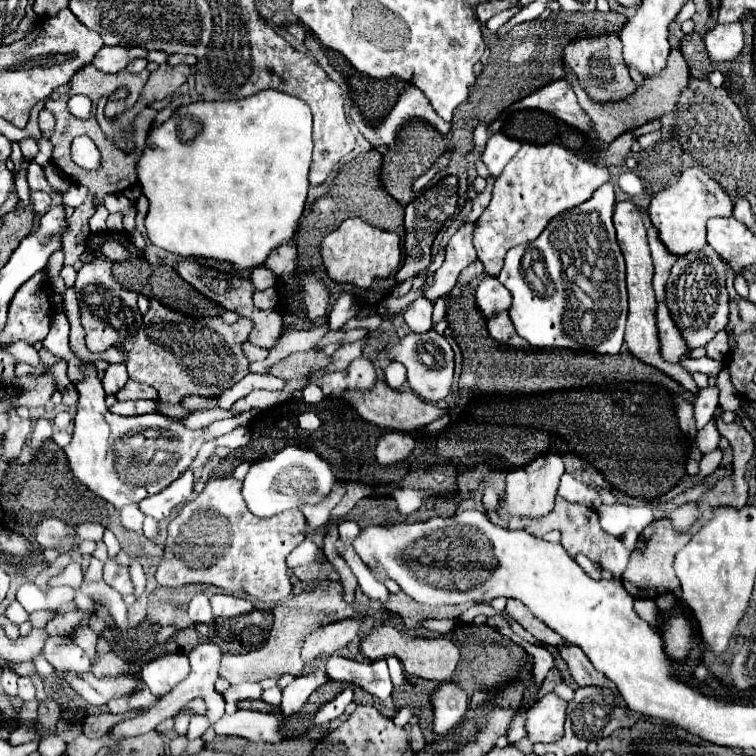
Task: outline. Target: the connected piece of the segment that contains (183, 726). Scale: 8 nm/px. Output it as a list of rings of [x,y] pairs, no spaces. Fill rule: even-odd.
[[[184,709],[184,711],[180,711],[176,717],[174,717],[174,729],[176,729],[176,733],[178,735],[184,735],[186,733],[186,729],[188,729],[188,721],[190,721],[190,711],[188,709]]]

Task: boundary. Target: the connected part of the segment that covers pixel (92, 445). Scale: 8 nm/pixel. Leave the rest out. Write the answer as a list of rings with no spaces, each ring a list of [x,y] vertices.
[[[90,363],[82,365],[86,369],[86,379],[76,385],[80,401],[74,417],[74,435],[64,447],[70,473],[116,509],[160,493],[190,467],[200,445],[214,433],[210,429],[192,431],[182,421],[160,413],[136,417],[120,417],[110,413],[104,403],[104,389],[96,377],[96,369]]]

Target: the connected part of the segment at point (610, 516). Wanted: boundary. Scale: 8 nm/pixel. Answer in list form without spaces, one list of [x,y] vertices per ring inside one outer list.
[[[614,503],[614,505],[600,505],[596,509],[600,517],[600,527],[614,537],[620,537],[628,527],[634,527],[638,533],[654,521],[650,505],[624,505],[624,503]]]

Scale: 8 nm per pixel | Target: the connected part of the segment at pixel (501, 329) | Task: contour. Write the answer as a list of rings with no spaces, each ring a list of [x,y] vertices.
[[[506,311],[490,317],[490,321],[488,321],[488,333],[496,341],[500,341],[500,343],[506,343],[506,345],[512,345],[512,347],[528,347],[528,341],[522,339],[514,331],[514,325],[512,325],[512,321],[510,321]]]

